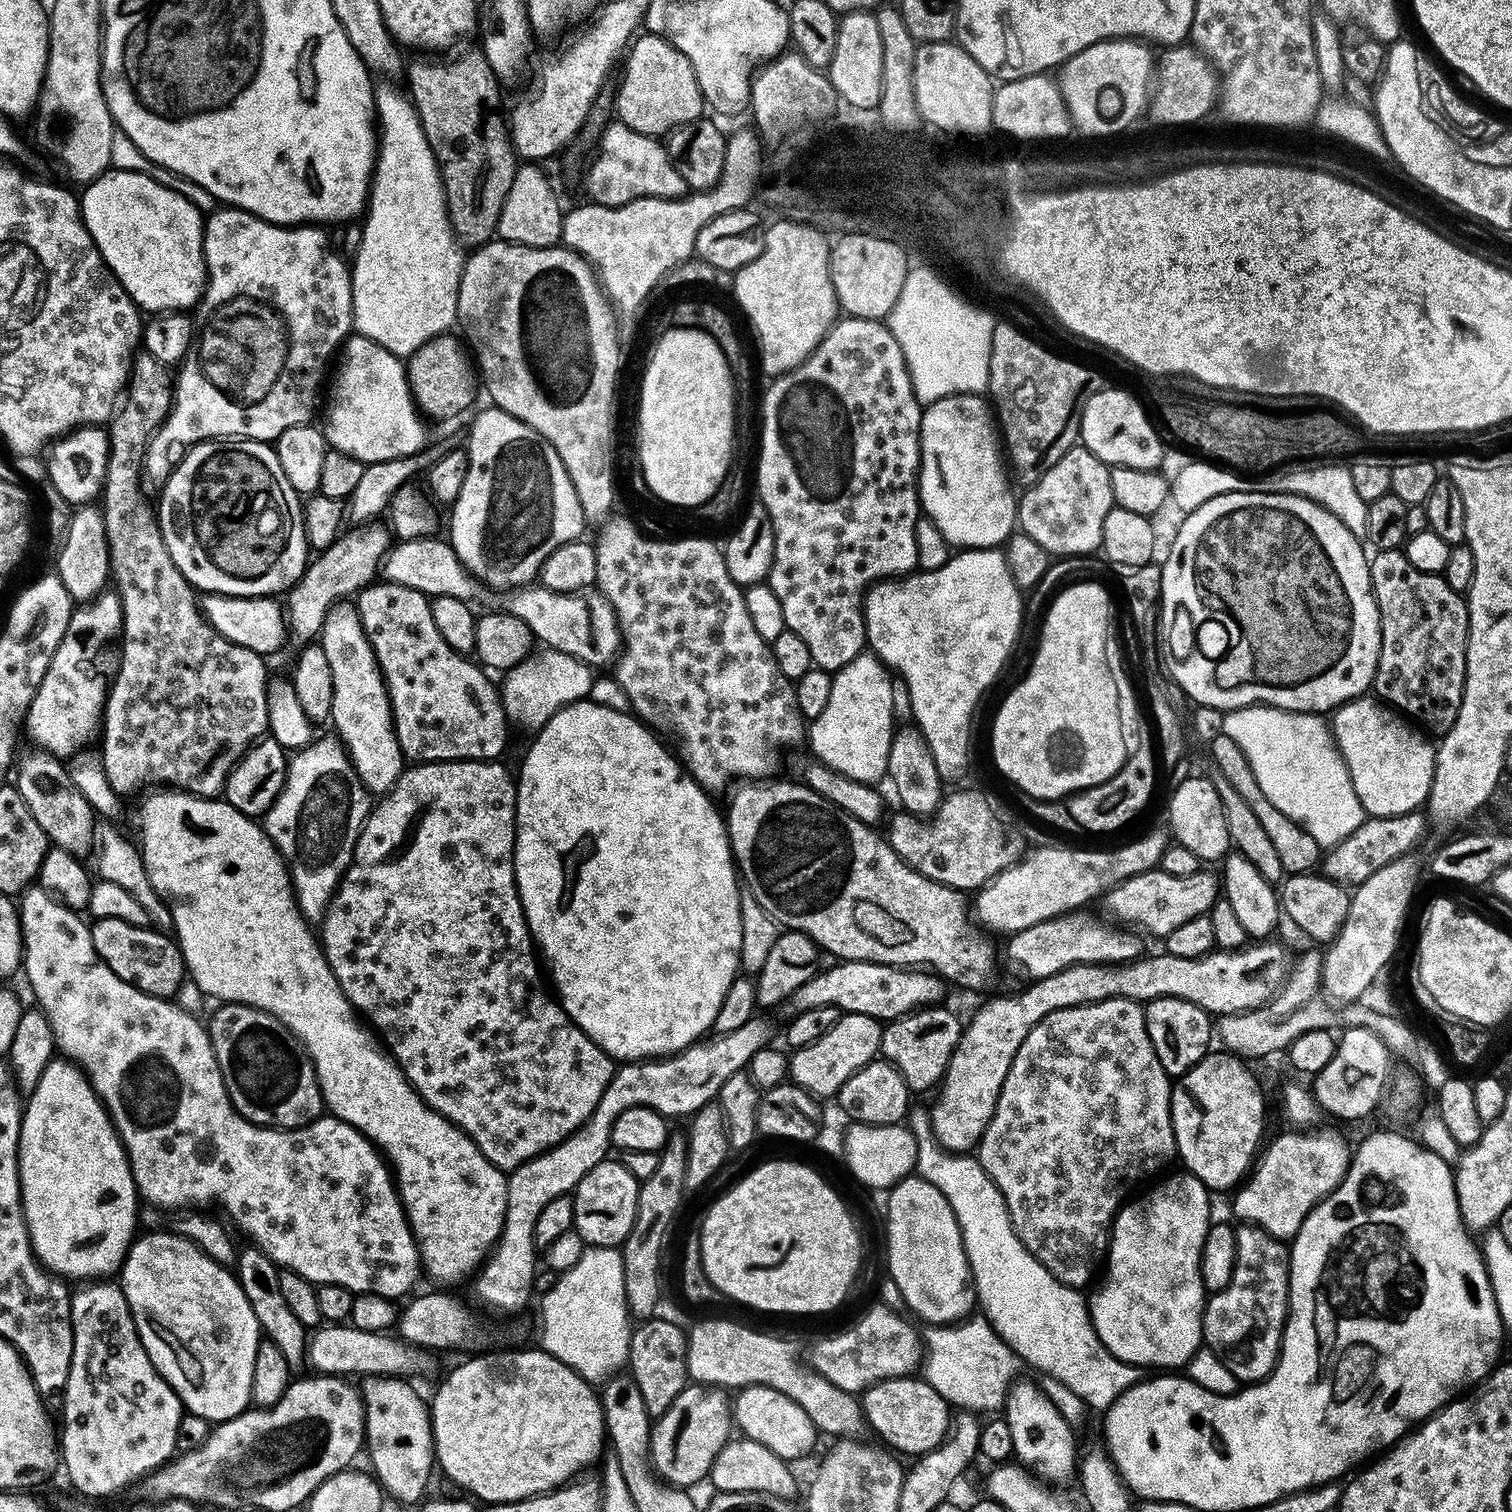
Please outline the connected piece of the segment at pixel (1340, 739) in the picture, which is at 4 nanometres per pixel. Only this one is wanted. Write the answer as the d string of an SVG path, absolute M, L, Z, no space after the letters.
M1368 699L1351 700L1334 713L1336 746L1346 762L1354 790L1369 817L1394 819L1419 812L1427 805L1434 786L1437 745L1423 731L1415 732L1413 725L1389 705Z

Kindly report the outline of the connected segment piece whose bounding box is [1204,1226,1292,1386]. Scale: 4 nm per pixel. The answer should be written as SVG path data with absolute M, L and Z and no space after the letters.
M1255 1226L1236 1228L1238 1238L1238 1260L1264 1260L1264 1272L1268 1276L1280 1276L1276 1280L1276 1292L1272 1284L1260 1288L1260 1296L1268 1300L1264 1308L1240 1308L1240 1272L1234 1270L1234 1278L1226 1290L1215 1293L1207 1301L1204 1310L1204 1344L1234 1374L1234 1378L1244 1386L1259 1384L1268 1379L1280 1361L1280 1351L1284 1345L1284 1331L1288 1325L1288 1299L1292 1289L1292 1257L1285 1241L1276 1240L1266 1230Z

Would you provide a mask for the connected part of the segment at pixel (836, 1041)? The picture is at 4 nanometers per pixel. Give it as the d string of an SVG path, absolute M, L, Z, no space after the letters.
M841 1015L838 1026L830 1030L809 1048L797 1048L790 1056L791 1083L806 1091L820 1102L839 1097L842 1086L854 1078L868 1064L873 1064L881 1055L880 1047L885 1025L874 1018Z

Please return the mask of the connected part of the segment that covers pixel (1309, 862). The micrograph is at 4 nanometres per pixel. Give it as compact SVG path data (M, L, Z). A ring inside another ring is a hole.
M1222 735L1212 743L1210 752L1212 752L1214 768L1221 771L1234 789L1242 794L1246 804L1250 806L1251 810L1254 810L1255 817L1262 822L1267 837L1270 838L1270 842L1274 842L1274 846L1278 849L1285 873L1289 877L1315 873L1322 864L1320 844L1314 842L1314 838L1310 838L1310 834L1301 824L1286 818L1286 814L1282 814L1282 810L1278 810L1278 806L1274 806L1274 802L1270 802L1270 798L1266 798L1266 794L1262 794L1262 786L1258 786L1258 778L1254 778L1254 770L1250 770L1250 762L1246 758L1246 754L1242 754L1238 742L1234 742L1234 738Z

